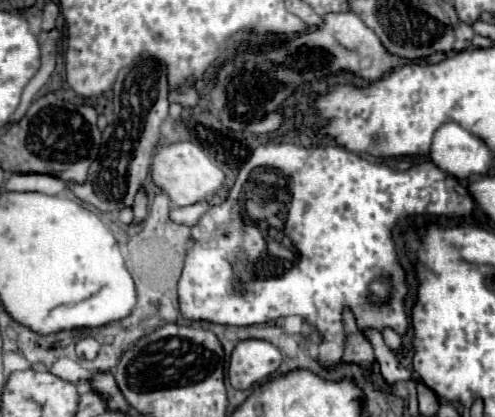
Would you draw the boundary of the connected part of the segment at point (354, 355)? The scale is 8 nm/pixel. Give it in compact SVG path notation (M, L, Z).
M351 309L343 311L343 327L345 327L345 351L343 351L343 361L353 361L365 367L365 373L369 373L371 361L373 361L373 347L371 343L359 333L355 317Z

